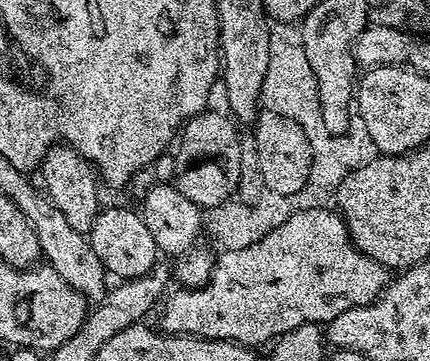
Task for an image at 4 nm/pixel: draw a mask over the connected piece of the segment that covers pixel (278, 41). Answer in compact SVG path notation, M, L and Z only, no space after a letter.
M274 21L269 24L268 68L261 86L261 106L286 120L296 121L303 129L309 145L309 171L307 190L324 191L337 185L350 172L368 165L375 158L374 142L359 115L353 114L345 132L326 132L320 117L319 93L315 74L304 54L301 28L290 21Z

